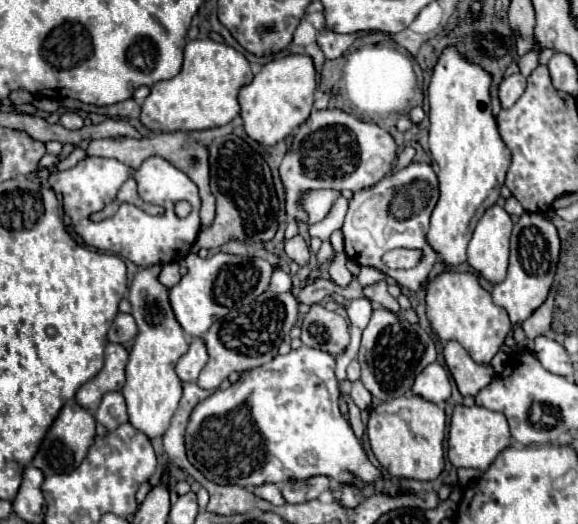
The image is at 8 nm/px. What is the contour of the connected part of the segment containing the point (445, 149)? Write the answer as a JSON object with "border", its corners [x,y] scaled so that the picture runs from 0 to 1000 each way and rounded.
{"border":[[[773,92],[753,122],[742,156],[742,286],[760,317],[760,385],[746,408],[739,462],[773,508],[808,500],[808,466],[818,450],[825,401],[843,382],[849,363],[863,363],[881,321],[881,286],[867,271],[860,233],[849,218],[849,145],[818,126]]]}

